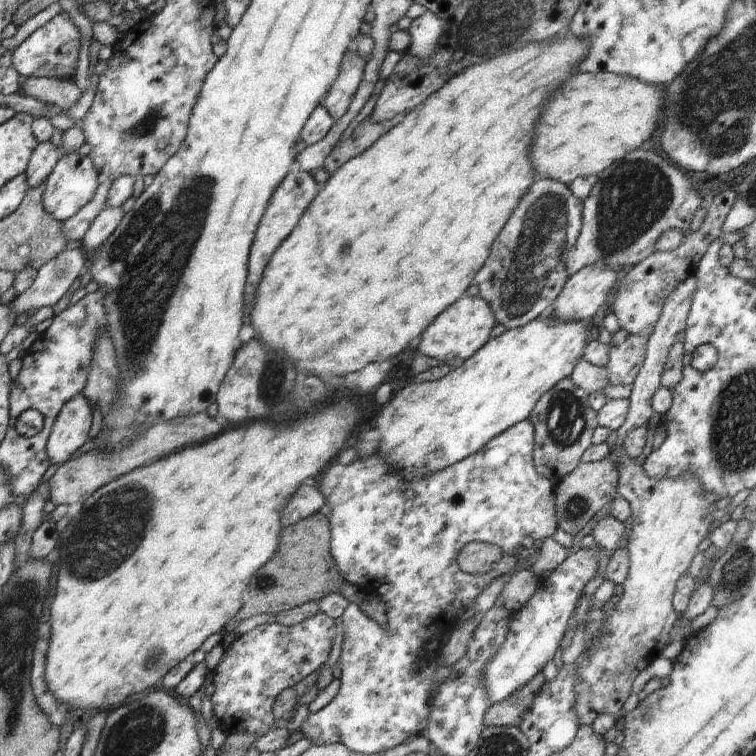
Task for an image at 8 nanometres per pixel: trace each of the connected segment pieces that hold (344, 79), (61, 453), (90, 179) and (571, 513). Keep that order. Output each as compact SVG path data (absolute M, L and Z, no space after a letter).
M354 47L348 49L340 63L338 76L328 88L319 106L326 108L333 120L340 120L346 114L352 99L358 90L365 72L366 60L357 53Z
M84 393L76 394L60 410L46 444L50 464L64 464L87 442L92 424L92 406Z
M78 151L64 153L58 159L50 176L45 180L46 187L42 198L43 207L58 222L63 222L80 212L94 198L98 185L98 172L89 155L82 156Z
M610 458L594 462L580 463L572 472L560 479L553 487L556 502L557 528L568 532L570 536L576 536L604 506L610 505L617 496L617 484L619 472Z

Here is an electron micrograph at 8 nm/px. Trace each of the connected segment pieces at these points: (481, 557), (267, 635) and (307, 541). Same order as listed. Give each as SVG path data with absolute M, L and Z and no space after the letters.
M471 542L457 556L458 568L467 573L488 572L502 558L502 550L491 544Z
M320 612L296 626L265 623L239 636L212 670L214 692L210 700L220 729L226 735L248 732L254 736L276 729L280 724L273 715L276 697L325 664L338 628L332 618Z
M326 511L292 526L281 527L278 550L269 564L262 566L248 582L246 600L236 618L241 621L257 614L277 615L309 602L317 603L327 594L339 593L346 582L330 552L330 539L330 521Z

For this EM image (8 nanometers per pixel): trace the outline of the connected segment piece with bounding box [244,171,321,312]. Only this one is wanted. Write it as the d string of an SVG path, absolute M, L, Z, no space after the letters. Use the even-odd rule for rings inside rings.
M298 171L289 173L285 176L284 180L280 183L280 186L276 189L276 192L272 194L272 200L258 224L258 230L256 230L256 236L254 236L254 244L250 248L250 262L248 262L248 280L246 280L246 292L244 292L244 312L252 306L254 302L254 296L256 296L256 286L262 278L262 272L268 264L268 258L274 254L274 250L280 246L290 236L290 233L298 220L302 218L304 212L307 211L308 206L312 204L312 201L318 192L320 192L321 185L314 180L314 177L310 172Z

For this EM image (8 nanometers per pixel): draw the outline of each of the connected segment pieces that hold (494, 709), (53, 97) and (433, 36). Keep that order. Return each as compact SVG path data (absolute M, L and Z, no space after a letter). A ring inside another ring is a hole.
M538 672L532 680L528 680L522 688L514 690L506 700L491 704L484 717L484 726L516 726L530 706L540 688L546 683L545 674Z
M26 78L22 84L21 94L42 100L46 104L56 104L65 110L78 102L83 92L78 89L74 80L57 78Z
M425 11L420 17L412 19L407 30L412 39L408 52L418 60L430 60L439 47L442 28L444 26L440 17L430 11Z

